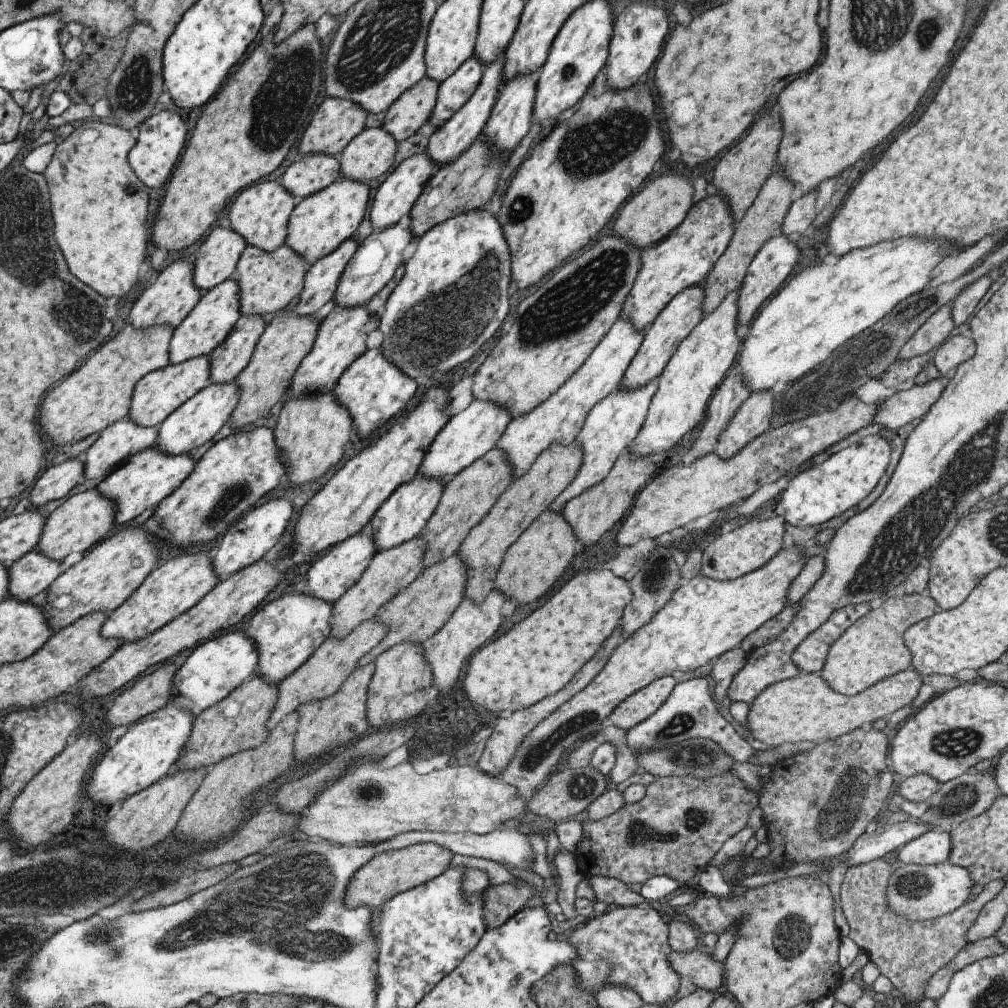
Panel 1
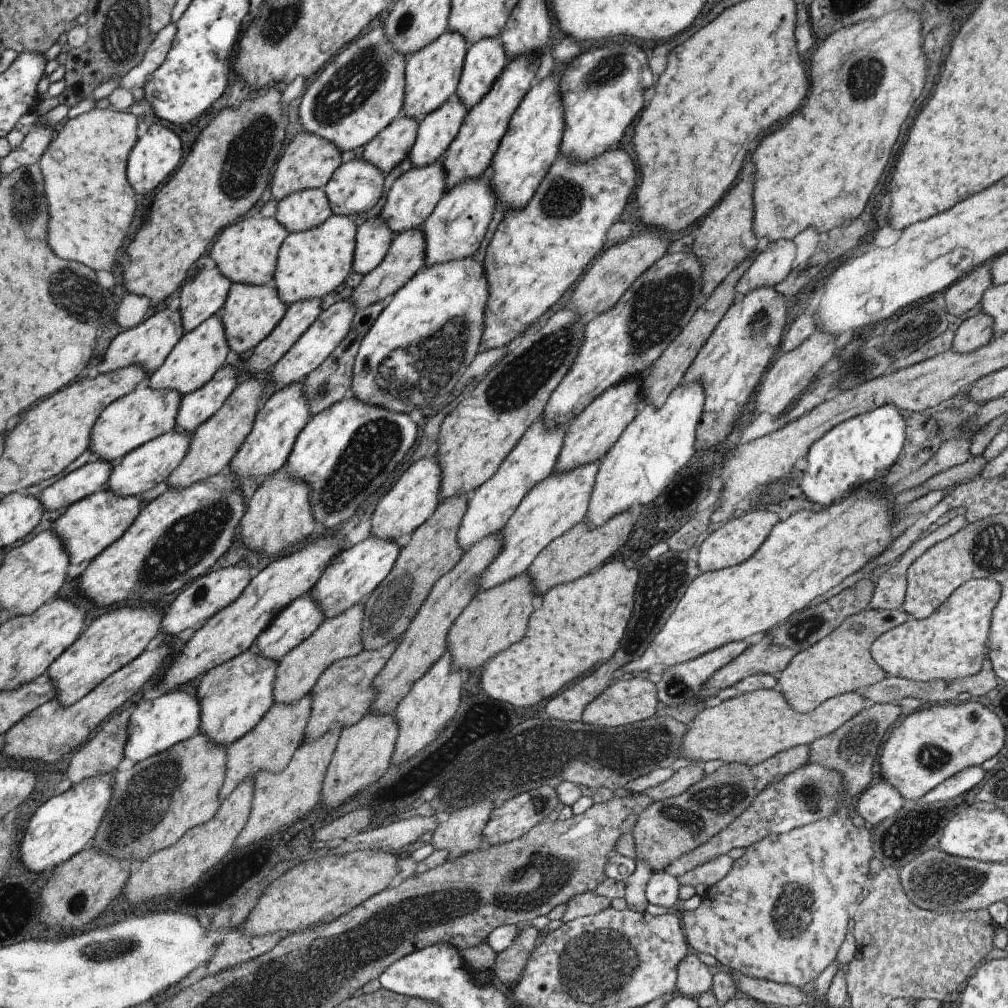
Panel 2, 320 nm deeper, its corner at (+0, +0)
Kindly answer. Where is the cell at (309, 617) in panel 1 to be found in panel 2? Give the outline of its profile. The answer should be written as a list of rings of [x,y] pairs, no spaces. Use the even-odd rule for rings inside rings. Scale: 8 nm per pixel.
[[[247,649],[228,661],[209,669],[194,689],[199,705],[198,732],[211,744],[226,747],[262,719],[272,702],[272,684],[277,661],[269,661],[256,652]]]

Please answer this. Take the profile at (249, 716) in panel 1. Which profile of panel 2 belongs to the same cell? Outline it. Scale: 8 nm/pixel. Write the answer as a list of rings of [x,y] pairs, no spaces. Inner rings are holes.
[[[197,732],[127,770],[115,770],[104,817],[84,848],[119,861],[130,861],[133,866],[150,854],[170,847],[187,830],[205,824],[221,804],[217,791],[224,779],[225,753],[226,747],[211,745]]]

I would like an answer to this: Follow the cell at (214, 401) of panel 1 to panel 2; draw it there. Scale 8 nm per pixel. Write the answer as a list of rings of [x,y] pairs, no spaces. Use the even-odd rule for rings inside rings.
[[[172,430],[147,441],[145,444],[127,453],[118,462],[112,464],[109,476],[103,488],[115,497],[139,497],[155,484],[166,480],[172,470],[185,456],[191,435],[174,433]]]

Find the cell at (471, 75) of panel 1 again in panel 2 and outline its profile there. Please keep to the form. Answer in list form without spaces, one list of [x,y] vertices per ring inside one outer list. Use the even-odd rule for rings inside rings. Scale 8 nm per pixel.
[[[453,95],[417,122],[415,140],[407,156],[412,168],[432,165],[443,156],[449,143],[456,137],[466,112],[467,109]]]

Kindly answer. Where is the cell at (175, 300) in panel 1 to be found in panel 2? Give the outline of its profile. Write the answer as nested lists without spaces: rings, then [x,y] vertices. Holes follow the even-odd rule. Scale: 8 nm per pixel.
[[[164,309],[158,311],[146,320],[142,320],[137,326],[118,333],[106,346],[104,353],[99,358],[100,365],[96,368],[96,372],[102,375],[103,373],[137,365],[142,368],[144,376],[148,378],[154,370],[161,366],[161,363],[167,358],[167,355],[183,334],[181,315],[178,310]]]

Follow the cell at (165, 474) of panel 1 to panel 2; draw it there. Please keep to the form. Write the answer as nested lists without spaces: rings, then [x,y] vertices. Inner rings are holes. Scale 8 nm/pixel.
[[[106,488],[70,504],[63,514],[59,515],[50,526],[50,530],[58,539],[68,558],[68,564],[81,564],[96,557],[108,544],[115,542],[132,520],[137,516],[144,504],[141,496],[115,497]]]

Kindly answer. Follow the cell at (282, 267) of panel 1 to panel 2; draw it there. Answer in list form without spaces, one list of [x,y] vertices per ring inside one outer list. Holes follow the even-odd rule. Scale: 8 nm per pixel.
[[[231,283],[224,306],[219,312],[224,337],[228,350],[235,354],[243,354],[257,346],[281,320],[287,305],[279,300],[273,284],[267,285],[239,285]]]

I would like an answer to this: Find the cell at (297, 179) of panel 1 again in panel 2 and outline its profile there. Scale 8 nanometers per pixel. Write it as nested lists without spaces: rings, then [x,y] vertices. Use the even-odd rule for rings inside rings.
[[[322,188],[288,194],[276,202],[275,220],[289,233],[300,233],[319,226],[332,214]]]

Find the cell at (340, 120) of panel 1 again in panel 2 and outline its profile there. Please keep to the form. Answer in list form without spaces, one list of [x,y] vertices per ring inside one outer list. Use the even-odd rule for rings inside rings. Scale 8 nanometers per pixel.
[[[298,131],[292,140],[287,142],[283,153],[272,168],[271,182],[269,182],[270,198],[277,202],[297,191],[322,188],[333,171],[340,166],[340,154],[330,142],[321,137]]]

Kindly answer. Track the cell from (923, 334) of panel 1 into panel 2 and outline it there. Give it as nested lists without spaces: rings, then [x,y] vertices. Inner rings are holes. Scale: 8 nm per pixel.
[[[985,264],[976,266],[969,274],[950,284],[943,294],[945,310],[953,316],[961,316],[971,310],[982,292],[992,285],[990,268]]]

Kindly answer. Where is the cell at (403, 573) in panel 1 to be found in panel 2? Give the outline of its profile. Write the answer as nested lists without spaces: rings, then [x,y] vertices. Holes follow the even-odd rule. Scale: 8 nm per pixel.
[[[363,601],[350,606],[341,614],[324,618],[319,626],[301,644],[289,650],[276,662],[272,684],[272,702],[275,705],[291,705],[309,694],[311,687],[329,665],[362,650],[360,630],[362,627]]]

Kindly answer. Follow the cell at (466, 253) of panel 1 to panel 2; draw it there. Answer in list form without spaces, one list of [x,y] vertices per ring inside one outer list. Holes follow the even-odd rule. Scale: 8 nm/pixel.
[[[472,256],[432,267],[423,266],[392,295],[359,343],[350,370],[349,396],[365,405],[409,414],[415,408],[423,410],[437,398],[448,396],[477,353],[487,296],[484,270]]]

